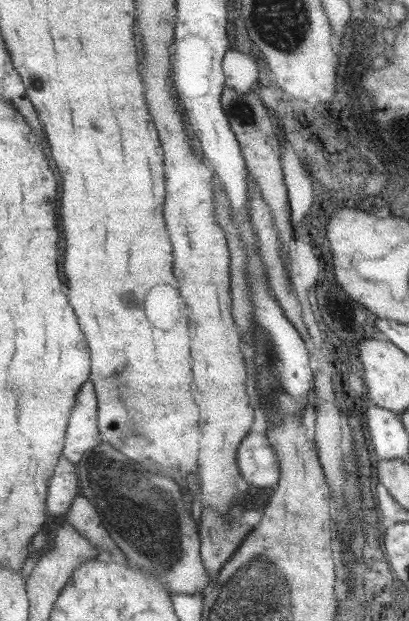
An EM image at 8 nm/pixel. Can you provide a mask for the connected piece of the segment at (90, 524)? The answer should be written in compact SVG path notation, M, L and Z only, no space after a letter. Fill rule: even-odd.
M84 493L78 495L73 507L67 515L68 522L76 525L80 533L84 533L90 541L98 545L103 551L110 552L114 549L116 542L110 536L108 528L102 522L102 516L98 507Z

